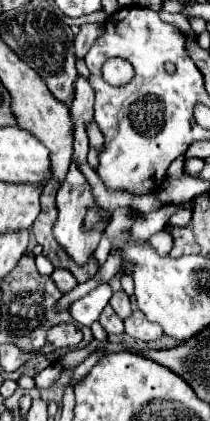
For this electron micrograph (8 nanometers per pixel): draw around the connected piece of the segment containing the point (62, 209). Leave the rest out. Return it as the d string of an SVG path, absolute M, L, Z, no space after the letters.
M76 161L70 165L68 175L66 175L66 179L62 181L62 185L60 185L60 189L58 189L56 207L58 207L58 221L56 221L56 225L54 225L54 237L56 237L56 241L68 251L68 255L70 255L76 263L86 263L88 257L96 251L98 241L100 241L100 233L102 233L102 229L104 229L104 227L100 227L100 223L98 223L94 229L84 231L86 213L88 213L90 209L98 209L98 211L104 211L104 213L106 213L106 209L102 209L102 207L96 203L96 199L94 199L94 195L92 195L92 187L90 187L88 179L82 175L82 171L78 169L78 163L76 163Z

